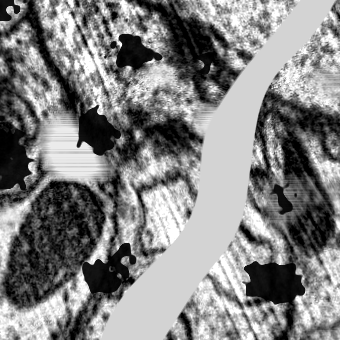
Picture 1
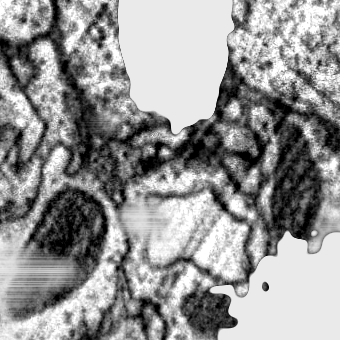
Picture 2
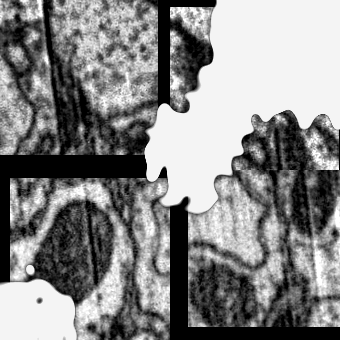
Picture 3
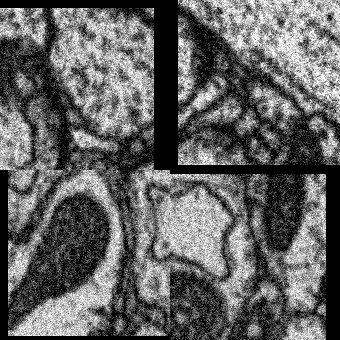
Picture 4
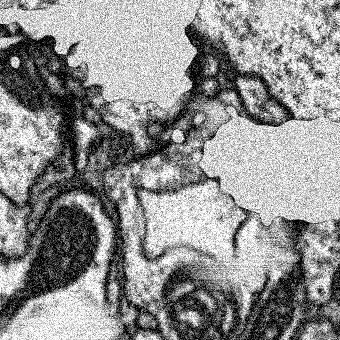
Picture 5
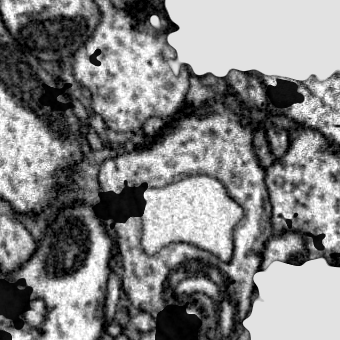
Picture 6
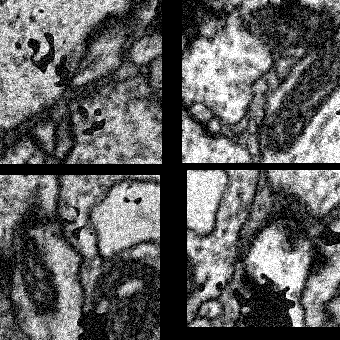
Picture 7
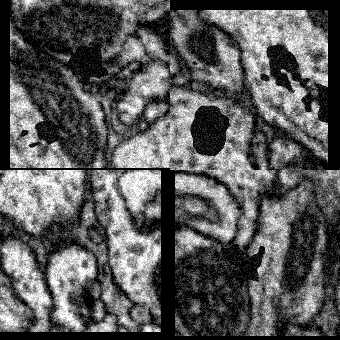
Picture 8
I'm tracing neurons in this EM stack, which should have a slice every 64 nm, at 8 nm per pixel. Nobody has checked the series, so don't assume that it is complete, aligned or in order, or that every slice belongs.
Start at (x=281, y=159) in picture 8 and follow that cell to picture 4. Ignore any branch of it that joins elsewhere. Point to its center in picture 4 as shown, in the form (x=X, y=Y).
(x=271, y=137)

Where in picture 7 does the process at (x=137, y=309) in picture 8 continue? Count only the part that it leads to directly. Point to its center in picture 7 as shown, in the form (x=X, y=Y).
(x=211, y=310)

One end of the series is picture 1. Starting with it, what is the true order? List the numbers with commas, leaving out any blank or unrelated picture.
1, 2, 3, 4, 5, 6, 7, 8

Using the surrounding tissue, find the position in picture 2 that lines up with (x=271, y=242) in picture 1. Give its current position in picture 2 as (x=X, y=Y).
(x=251, y=228)

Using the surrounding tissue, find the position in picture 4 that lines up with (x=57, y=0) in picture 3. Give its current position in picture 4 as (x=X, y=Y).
(x=54, y=23)

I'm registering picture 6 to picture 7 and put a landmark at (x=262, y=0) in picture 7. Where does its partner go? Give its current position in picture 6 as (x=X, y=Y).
(x=88, y=7)

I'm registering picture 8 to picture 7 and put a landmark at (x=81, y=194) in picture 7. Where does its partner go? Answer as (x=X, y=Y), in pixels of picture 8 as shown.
(x=252, y=184)

